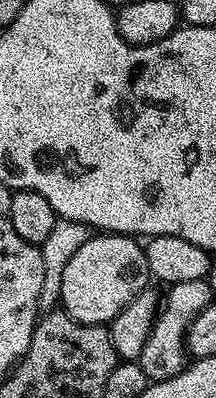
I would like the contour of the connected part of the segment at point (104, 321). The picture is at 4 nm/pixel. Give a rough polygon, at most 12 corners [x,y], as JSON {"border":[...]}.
{"border":[[93,234],[67,262],[60,307],[108,325],[150,283],[132,236]]}

